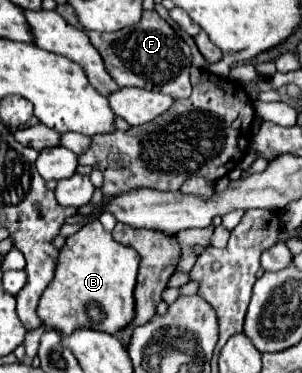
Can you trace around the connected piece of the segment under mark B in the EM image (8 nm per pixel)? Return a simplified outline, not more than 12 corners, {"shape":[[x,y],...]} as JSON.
{"shape":[[92,220],[38,304],[64,336],[134,320],[138,252]]}

